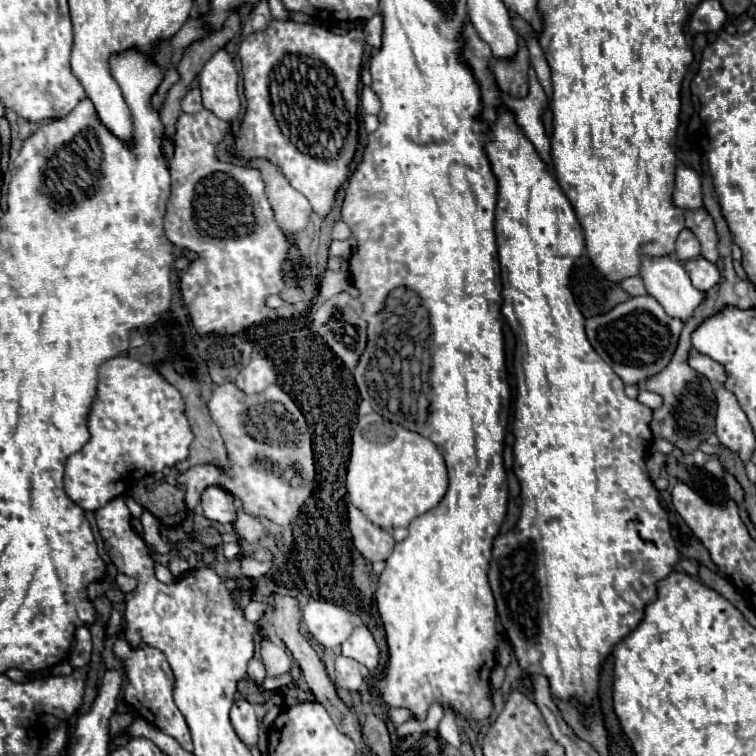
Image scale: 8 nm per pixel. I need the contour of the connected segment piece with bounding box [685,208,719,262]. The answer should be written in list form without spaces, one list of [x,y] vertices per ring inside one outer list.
[[[697,208],[697,210],[685,210],[685,224],[689,230],[693,230],[693,234],[699,238],[701,242],[701,254],[711,260],[717,262],[717,242],[719,236],[715,232],[715,222],[713,218],[707,214],[705,208]]]

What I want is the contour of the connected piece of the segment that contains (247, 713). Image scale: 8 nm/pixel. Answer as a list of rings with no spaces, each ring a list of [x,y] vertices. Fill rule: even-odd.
[[[239,698],[235,700],[233,708],[231,708],[231,724],[239,736],[239,740],[247,746],[253,748],[257,746],[257,732],[259,732],[259,720],[257,714],[253,710],[253,706],[245,700]]]

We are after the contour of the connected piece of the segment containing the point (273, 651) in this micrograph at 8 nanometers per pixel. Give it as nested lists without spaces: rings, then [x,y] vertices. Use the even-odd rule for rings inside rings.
[[[261,638],[261,660],[265,664],[267,676],[277,678],[291,668],[291,658],[285,648],[273,644],[269,638]]]

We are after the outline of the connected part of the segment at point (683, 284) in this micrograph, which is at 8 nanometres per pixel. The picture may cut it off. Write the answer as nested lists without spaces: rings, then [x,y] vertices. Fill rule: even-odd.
[[[661,256],[661,258],[643,258],[641,262],[641,278],[645,282],[647,292],[665,308],[665,312],[673,318],[679,318],[683,322],[689,322],[693,318],[693,312],[707,300],[707,292],[701,292],[693,288],[683,262],[673,256]]]

